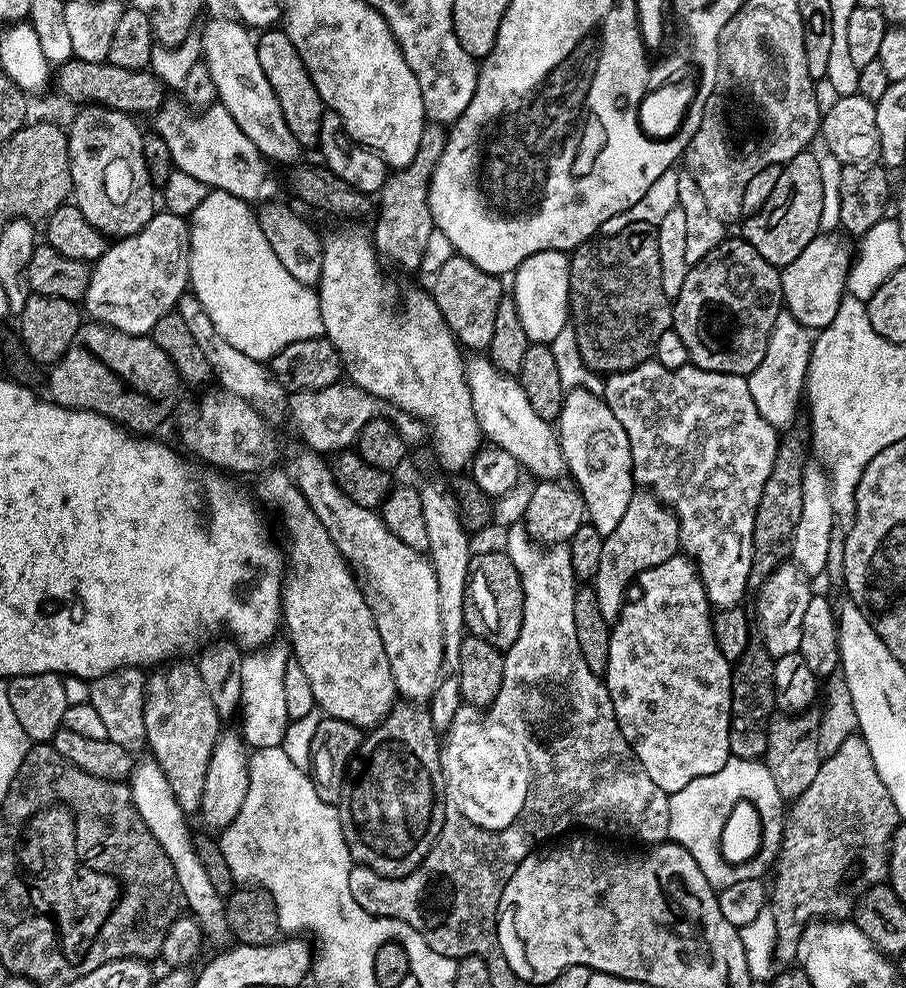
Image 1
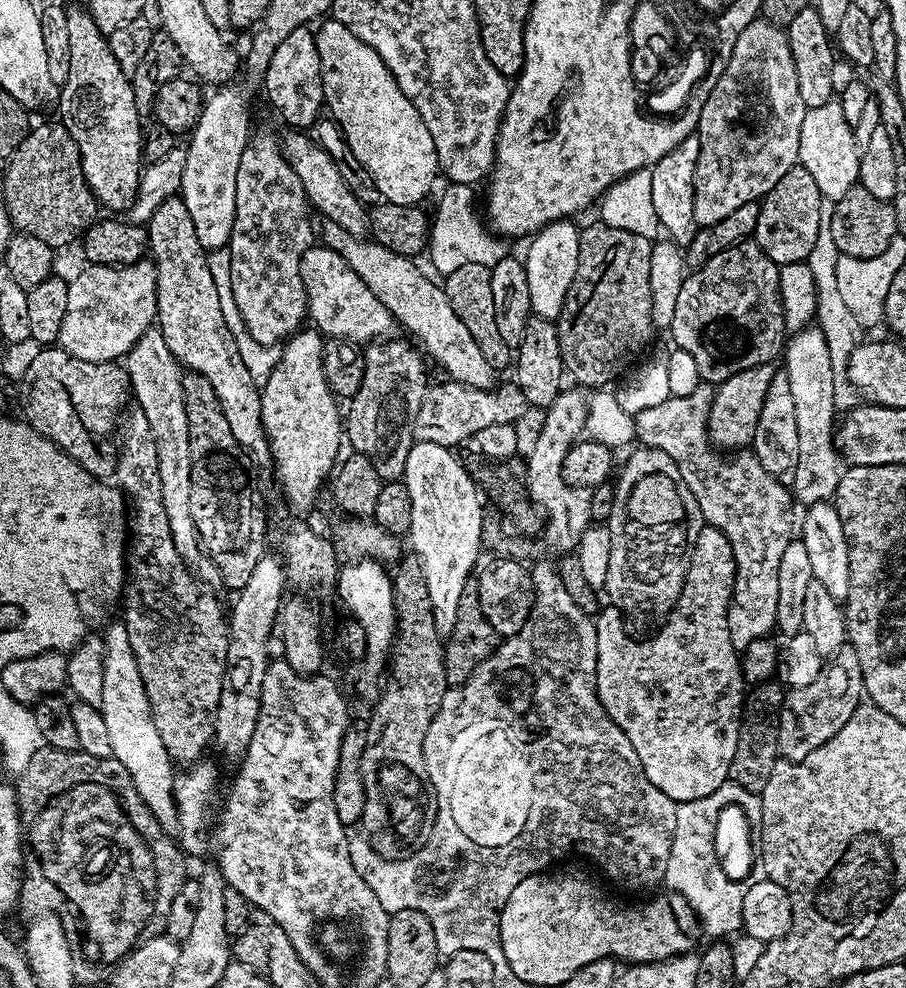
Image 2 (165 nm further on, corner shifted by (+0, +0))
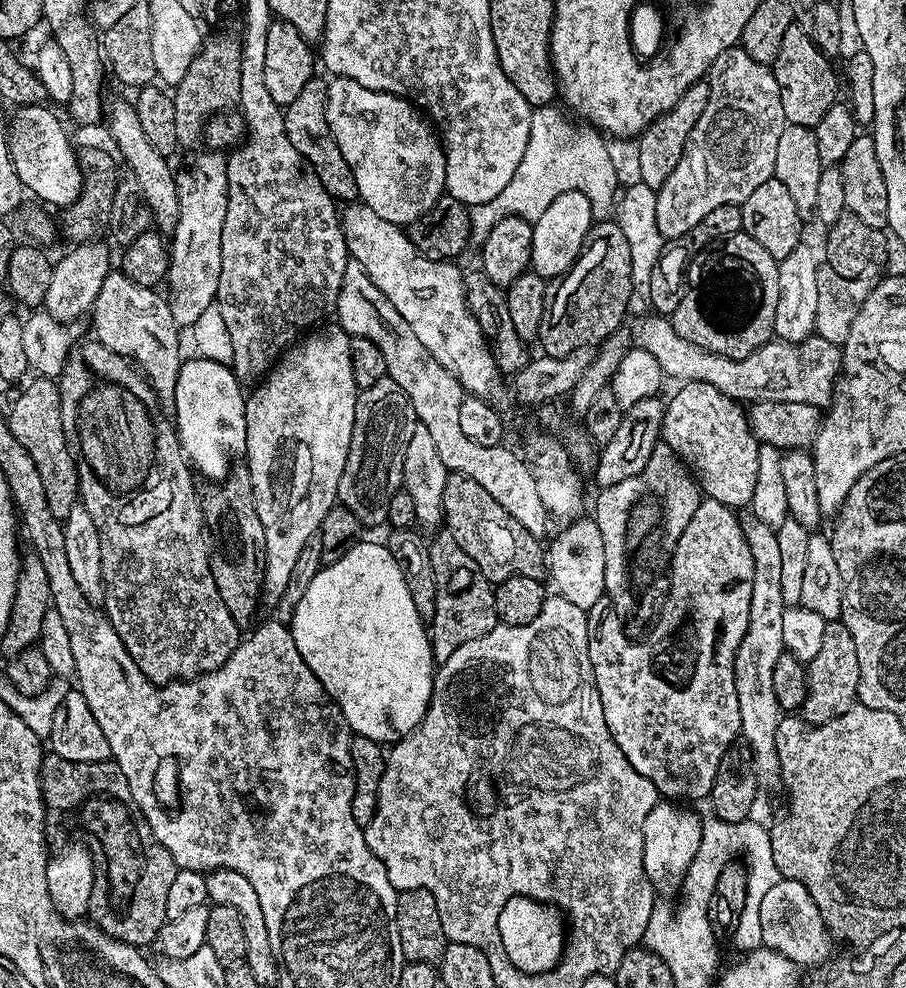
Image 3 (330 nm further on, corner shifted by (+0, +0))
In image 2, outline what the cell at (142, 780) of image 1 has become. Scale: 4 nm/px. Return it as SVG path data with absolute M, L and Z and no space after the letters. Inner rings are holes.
M123 622L103 629L104 669L102 670L102 702L98 705L102 718L106 718L106 735L110 738L112 757L132 775L134 786L142 802L154 814L165 830L177 827L176 795L172 793L174 761L168 757L162 738L158 738L158 726L150 714L150 702L146 698L146 686L142 686L142 674L138 674L138 662L134 650L130 650L128 626Z

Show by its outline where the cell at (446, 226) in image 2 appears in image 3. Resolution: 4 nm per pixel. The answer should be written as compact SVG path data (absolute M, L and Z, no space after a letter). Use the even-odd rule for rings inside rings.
M549 106L533 111L530 142L526 142L526 154L522 154L522 162L518 162L514 178L510 178L502 194L490 198L490 202L471 205L473 241L482 242L486 234L490 234L490 230L494 230L494 226L507 216L520 216L533 222L542 218L550 202L554 202L558 194L566 194L570 190L578 190L590 198L592 214L597 221L609 219L618 198L618 183L607 154L605 137L591 126L575 119L567 120L563 116L565 113L557 108Z

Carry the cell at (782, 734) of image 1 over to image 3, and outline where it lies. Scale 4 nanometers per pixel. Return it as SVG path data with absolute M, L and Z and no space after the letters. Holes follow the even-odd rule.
M829 620L826 635L822 637L822 647L813 660L807 661L808 697L802 709L802 715L808 724L825 724L850 710L857 703L858 682L858 650L854 650L854 637L846 630L844 621Z

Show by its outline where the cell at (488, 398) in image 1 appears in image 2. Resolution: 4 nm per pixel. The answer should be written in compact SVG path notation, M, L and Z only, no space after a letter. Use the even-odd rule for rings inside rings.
M324 220L322 226L323 247L346 258L350 270L354 270L354 274L358 274L358 278L362 278L362 282L366 282L370 290L374 290L374 298L378 298L391 310L399 327L401 324L406 331L413 332L420 339L419 347L429 357L432 355L452 375L449 377L455 383L471 388L493 387L494 370L490 362L486 362L482 350L478 350L478 342L474 342L474 337L470 335L470 330L466 330L462 318L454 314L454 306L450 306L450 298L446 298L443 287L437 281L435 284L431 280L433 277L427 271L424 273L413 257L394 254L394 250L386 250L386 246L371 238L350 234L350 230L342 230L338 222Z

